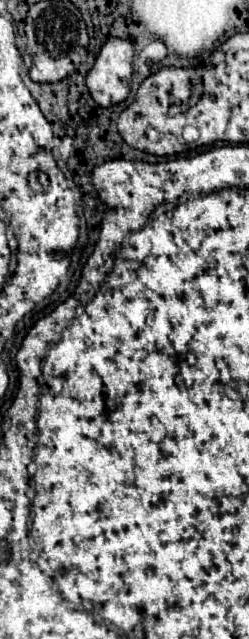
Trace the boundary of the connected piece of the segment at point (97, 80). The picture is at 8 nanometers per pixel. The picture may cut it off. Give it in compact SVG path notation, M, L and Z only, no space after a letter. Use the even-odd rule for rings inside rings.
M109 38L87 74L87 88L93 100L107 108L123 102L131 92L133 44L123 38Z

